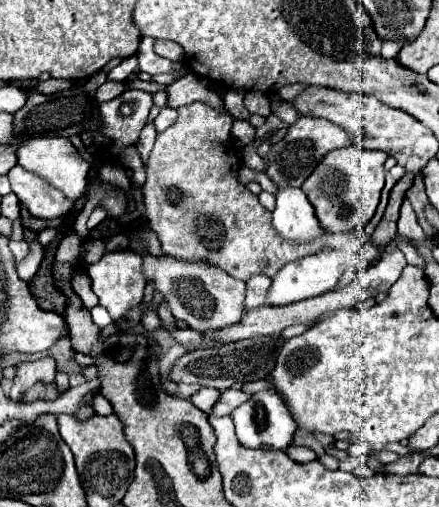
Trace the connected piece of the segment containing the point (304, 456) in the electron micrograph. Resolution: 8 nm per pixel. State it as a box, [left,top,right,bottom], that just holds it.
[284,445,318,463]

